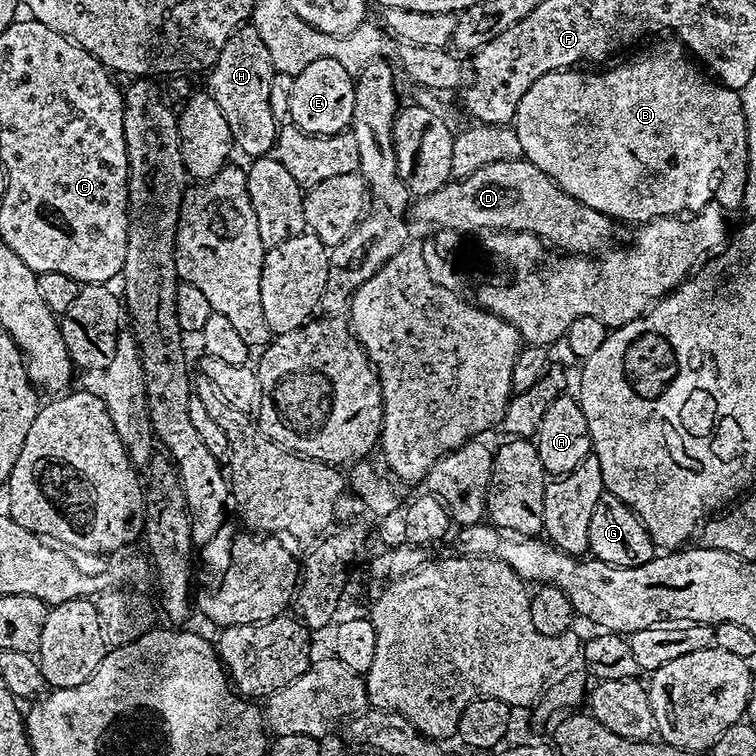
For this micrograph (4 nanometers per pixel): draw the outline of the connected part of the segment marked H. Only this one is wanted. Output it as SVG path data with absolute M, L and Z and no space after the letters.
M242 26L229 37L207 73L207 91L212 93L214 102L218 102L218 110L222 110L226 117L232 143L239 151L241 148L248 158L269 155L276 147L278 118L270 110L268 101L273 75L270 50L266 50L266 42L262 42L258 30L251 26Z

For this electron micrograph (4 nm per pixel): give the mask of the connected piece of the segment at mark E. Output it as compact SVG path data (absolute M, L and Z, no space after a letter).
M318 58L318 62L310 62L310 66L306 66L306 70L302 70L297 76L292 77L290 110L287 119L297 128L315 136L329 136L343 132L352 123L355 89L356 81L353 73L348 72L346 66L342 66L342 62L338 62L338 58Z

